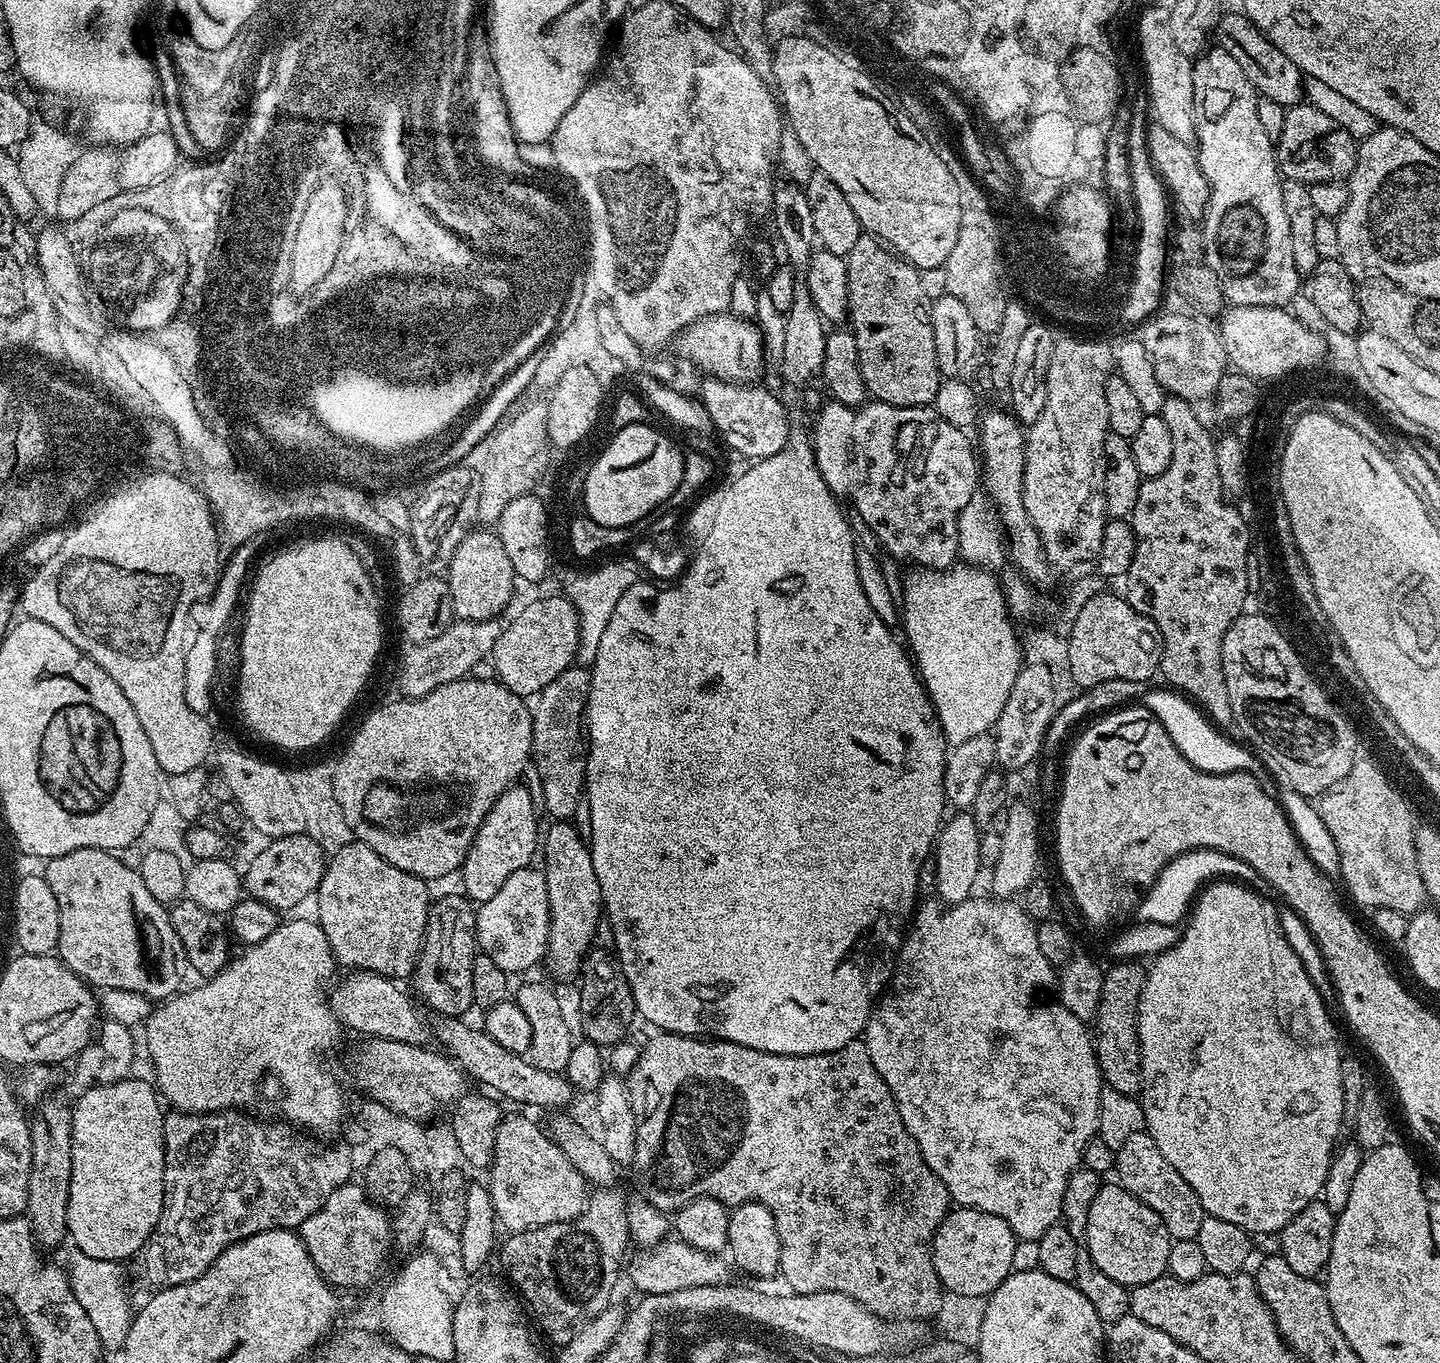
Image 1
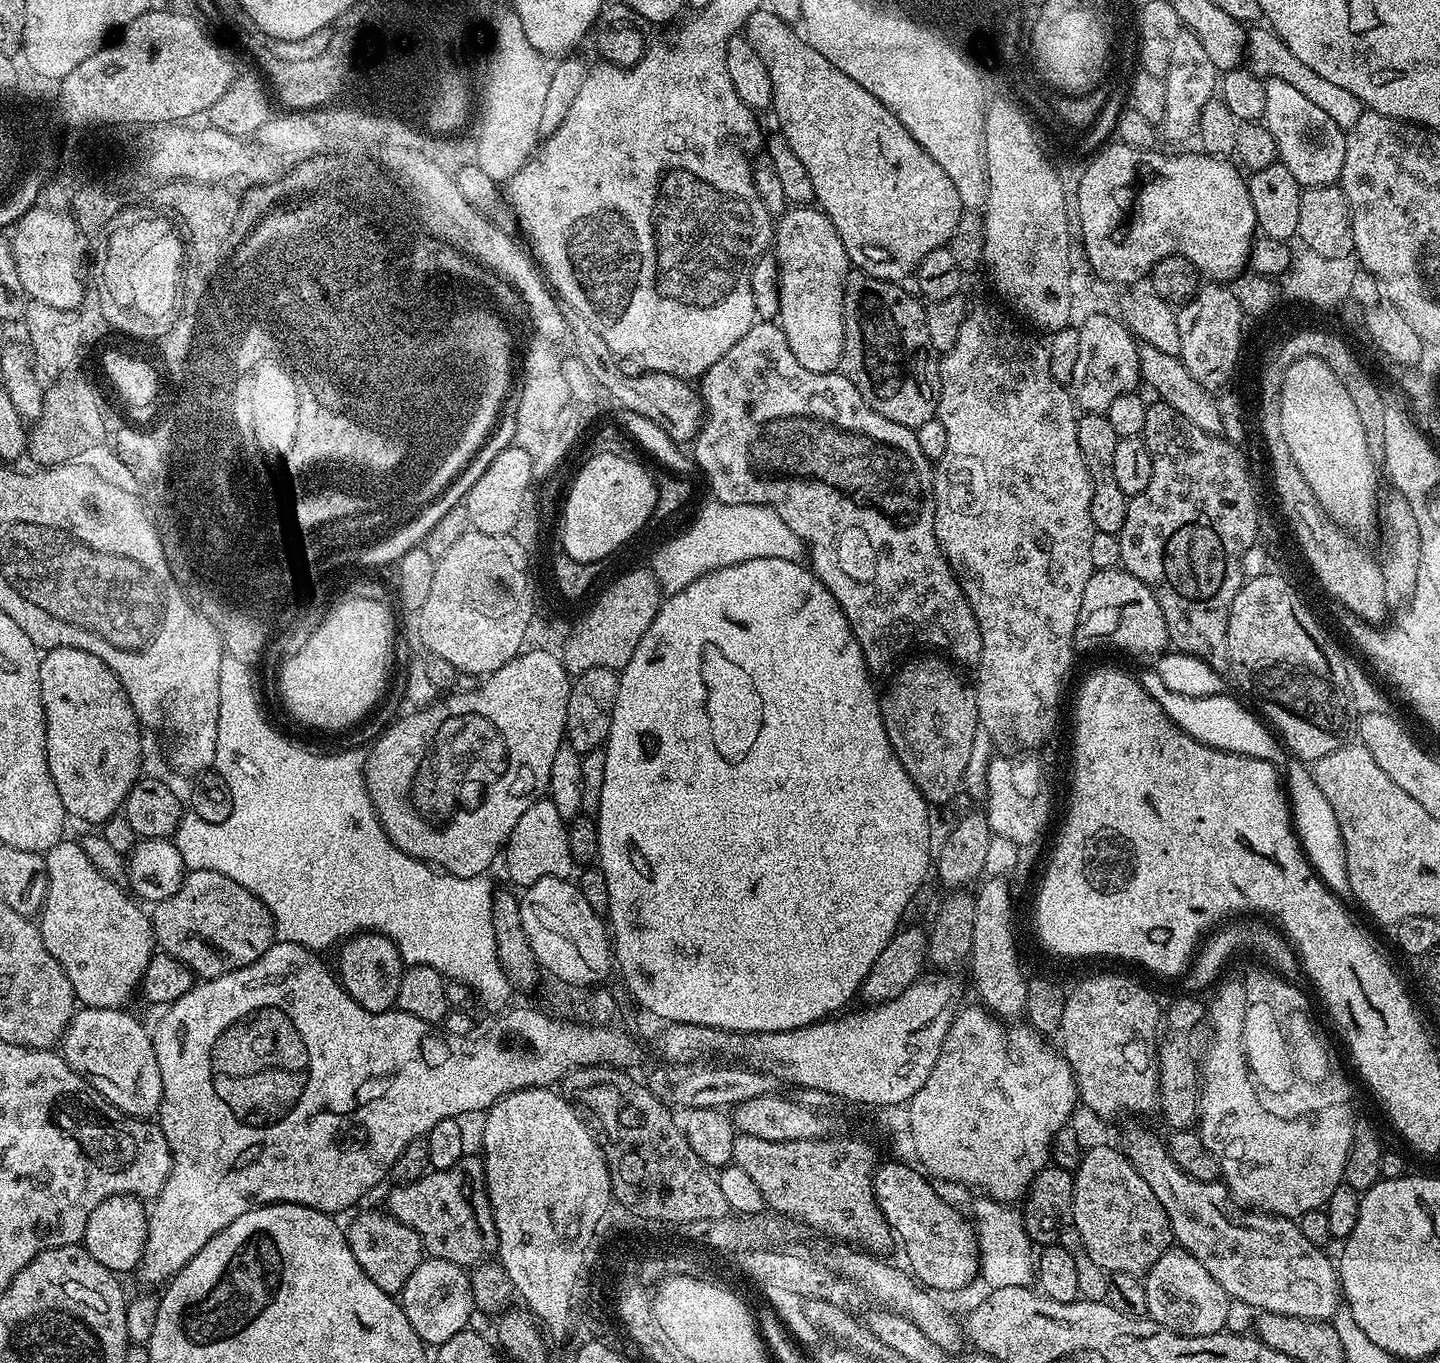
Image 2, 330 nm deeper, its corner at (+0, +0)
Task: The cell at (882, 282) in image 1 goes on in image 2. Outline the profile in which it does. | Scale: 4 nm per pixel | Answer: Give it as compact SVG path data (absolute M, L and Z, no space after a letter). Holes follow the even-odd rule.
M859 270L849 271L844 280L844 349L842 371L850 378L854 390L882 418L898 422L915 430L922 422L930 422L936 416L936 401L940 386L940 362L926 330L926 308L915 295L911 296L899 283L874 278Z

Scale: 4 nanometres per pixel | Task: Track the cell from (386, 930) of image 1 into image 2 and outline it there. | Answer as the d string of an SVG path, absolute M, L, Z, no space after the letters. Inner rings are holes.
M371 931L359 933L343 941L339 952L338 979L350 998L354 998L358 1006L371 1012L389 1011L398 998L398 986L402 986L406 967L404 959L400 957L400 947L382 933Z

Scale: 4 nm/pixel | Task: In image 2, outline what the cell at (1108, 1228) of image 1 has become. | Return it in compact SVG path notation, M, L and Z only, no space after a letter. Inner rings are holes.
M1096 1144L1092 1149L1089 1147L1076 1167L1072 1185L1074 1226L1086 1254L1090 1254L1090 1258L1094 1258L1094 1262L1098 1262L1098 1266L1102 1266L1105 1272L1140 1276L1147 1273L1148 1269L1154 1266L1154 1262L1158 1262L1158 1258L1162 1258L1162 1254L1173 1247L1172 1227L1166 1218L1166 1210L1162 1210L1162 1202L1154 1198L1154 1190L1150 1190L1150 1186L1142 1182L1142 1174L1134 1170L1134 1166L1119 1147L1111 1148L1108 1144Z

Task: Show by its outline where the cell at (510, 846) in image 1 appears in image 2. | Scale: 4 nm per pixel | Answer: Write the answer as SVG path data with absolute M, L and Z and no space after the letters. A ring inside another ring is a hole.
M547 798L535 800L518 818L518 826L510 834L506 847L502 852L502 864L508 867L508 876L514 883L520 884L521 889L529 888L542 878L568 878L573 874L574 861L570 854L570 842L566 842L568 833L567 823L558 814L554 802Z

